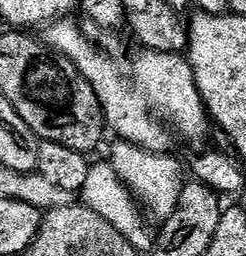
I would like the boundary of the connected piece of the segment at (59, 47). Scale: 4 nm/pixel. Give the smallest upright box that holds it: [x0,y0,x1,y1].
[45,18,208,153]

